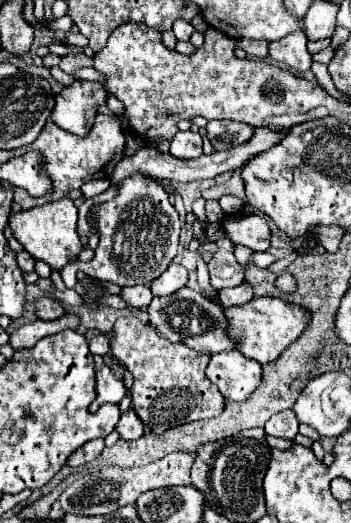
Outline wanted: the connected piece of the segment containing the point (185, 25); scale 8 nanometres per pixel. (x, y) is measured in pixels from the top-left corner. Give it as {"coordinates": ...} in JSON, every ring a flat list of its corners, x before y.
{"coordinates":[[178,19,178,21,174,23,172,31,174,31,174,35,176,35,178,41,188,41,190,35,194,33,194,27,192,27,192,23,188,23,188,21,184,21,184,19]]}

